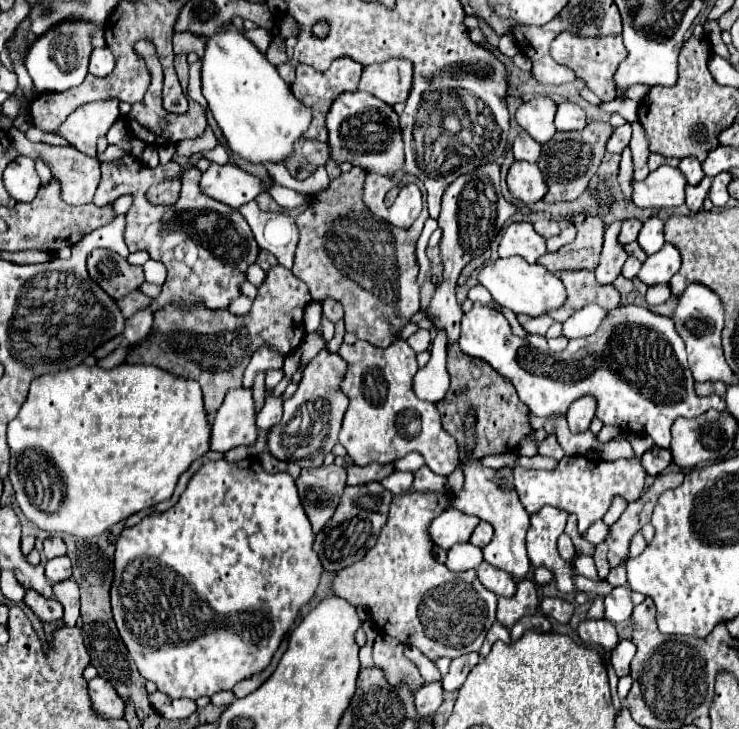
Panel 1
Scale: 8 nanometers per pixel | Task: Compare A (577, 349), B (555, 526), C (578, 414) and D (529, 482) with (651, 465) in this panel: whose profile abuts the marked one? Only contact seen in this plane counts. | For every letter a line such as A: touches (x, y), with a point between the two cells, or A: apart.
A: touches (661, 447)
B: apart
C: apart
D: touches (643, 466)

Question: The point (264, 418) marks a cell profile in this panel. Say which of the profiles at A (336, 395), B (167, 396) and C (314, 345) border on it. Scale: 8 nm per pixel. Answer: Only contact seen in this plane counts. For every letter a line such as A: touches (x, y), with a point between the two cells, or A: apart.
A: touches (281, 417)
B: apart
C: apart

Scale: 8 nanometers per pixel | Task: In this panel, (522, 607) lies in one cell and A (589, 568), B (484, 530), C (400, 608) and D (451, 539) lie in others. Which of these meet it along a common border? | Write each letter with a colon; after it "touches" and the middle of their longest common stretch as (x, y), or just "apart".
A: apart
B: apart
C: touches (496, 609)
D: apart

